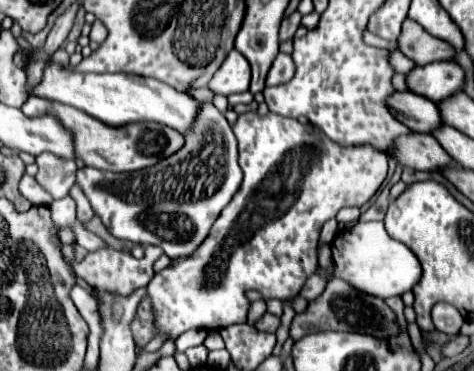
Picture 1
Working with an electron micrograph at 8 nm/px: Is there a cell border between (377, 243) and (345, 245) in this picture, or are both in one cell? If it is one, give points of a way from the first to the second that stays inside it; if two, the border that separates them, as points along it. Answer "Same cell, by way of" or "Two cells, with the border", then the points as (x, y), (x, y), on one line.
Same cell, by way of (361, 249)

